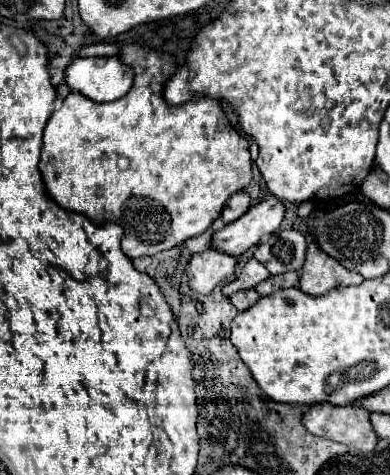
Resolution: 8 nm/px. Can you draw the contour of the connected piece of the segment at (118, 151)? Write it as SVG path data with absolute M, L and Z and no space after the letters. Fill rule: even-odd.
M132 42L122 48L120 62L134 70L134 84L128 94L114 102L94 102L78 92L70 92L44 128L40 172L48 194L62 208L80 212L92 222L110 220L120 224L124 228L124 254L140 258L154 256L206 232L220 216L224 202L252 182L252 160L250 142L228 124L218 100L202 96L180 106L170 106L164 100L164 84L178 70L172 54L154 52L148 46Z

